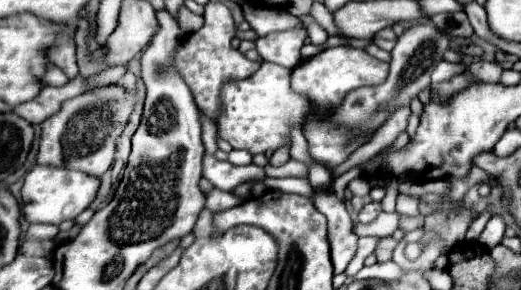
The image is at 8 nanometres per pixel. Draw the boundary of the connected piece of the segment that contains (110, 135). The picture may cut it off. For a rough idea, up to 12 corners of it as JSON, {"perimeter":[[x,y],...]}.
{"perimeter":[[98,88],[42,122],[38,164],[100,178],[134,94]]}

